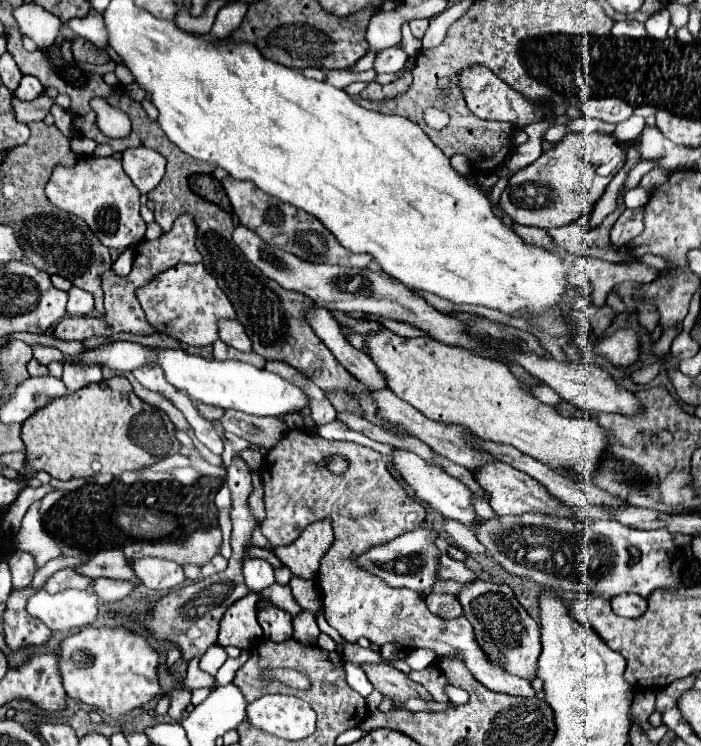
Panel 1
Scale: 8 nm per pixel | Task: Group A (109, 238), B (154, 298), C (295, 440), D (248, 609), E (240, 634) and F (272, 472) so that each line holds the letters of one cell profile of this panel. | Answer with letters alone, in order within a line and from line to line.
A
B
C F
D E

